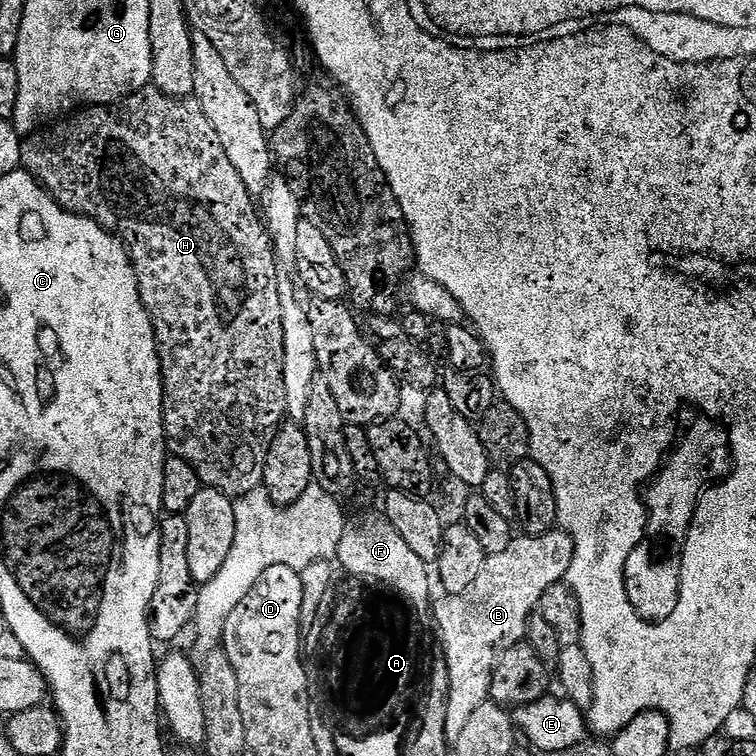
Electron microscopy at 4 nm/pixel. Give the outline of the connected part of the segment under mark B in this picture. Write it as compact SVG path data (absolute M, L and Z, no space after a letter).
M553 530L545 536L527 534L513 539L512 545L502 554L489 556L478 582L461 596L448 596L438 604L435 603L435 625L440 641L440 650L446 656L444 667L448 676L456 680L476 680L476 682L493 682L494 670L505 652L527 637L528 621L539 609L542 598L554 585L567 577L572 562L574 541L567 532Z

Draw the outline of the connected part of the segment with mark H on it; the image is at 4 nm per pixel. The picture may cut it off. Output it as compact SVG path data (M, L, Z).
M155 86L135 92L128 99L114 104L85 107L69 115L63 122L53 123L32 133L20 145L20 162L23 171L40 182L61 206L75 216L85 216L95 224L115 234L128 249L136 270L140 297L156 331L156 349L160 352L160 373L164 379L164 434L166 448L171 455L180 456L198 474L201 485L239 498L257 491L263 485L268 455L276 435L280 433L286 417L286 382L283 380L283 320L279 301L278 262L272 249L272 236L264 229L256 213L257 201L248 192L246 183L230 162L229 155L218 138L218 133L206 118L199 103L188 98L168 96Z

